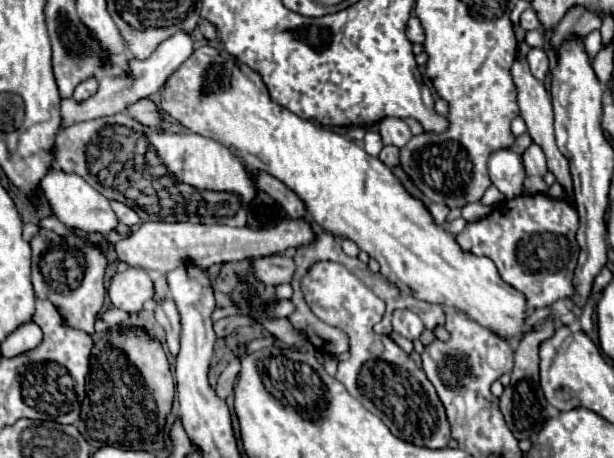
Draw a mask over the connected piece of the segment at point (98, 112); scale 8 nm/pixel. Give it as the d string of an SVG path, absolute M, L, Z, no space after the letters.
M179 31L179 35L171 35L171 39L165 39L149 59L145 61L137 61L129 55L129 63L131 63L131 73L127 77L115 75L115 73L103 73L99 79L99 91L83 101L83 103L75 103L75 99L63 99L61 101L61 127L69 127L75 125L79 121L89 121L89 119L97 119L97 117L105 117L105 115L115 115L125 111L127 105L135 103L135 99L143 99L143 97L151 97L155 95L163 83L167 81L167 77L193 53L193 41L191 35L187 31Z

